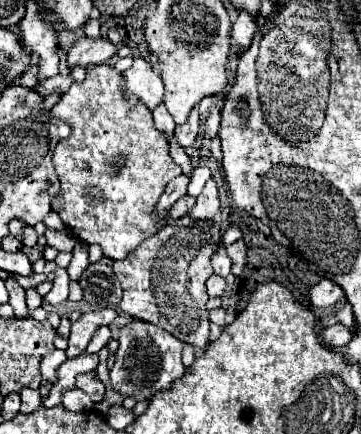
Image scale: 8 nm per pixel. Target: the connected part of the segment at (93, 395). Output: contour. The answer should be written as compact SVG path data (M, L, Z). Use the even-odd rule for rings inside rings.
M92 372L79 376L77 388L83 390L95 404L103 402L103 398L105 398L105 386L103 386L103 383Z

